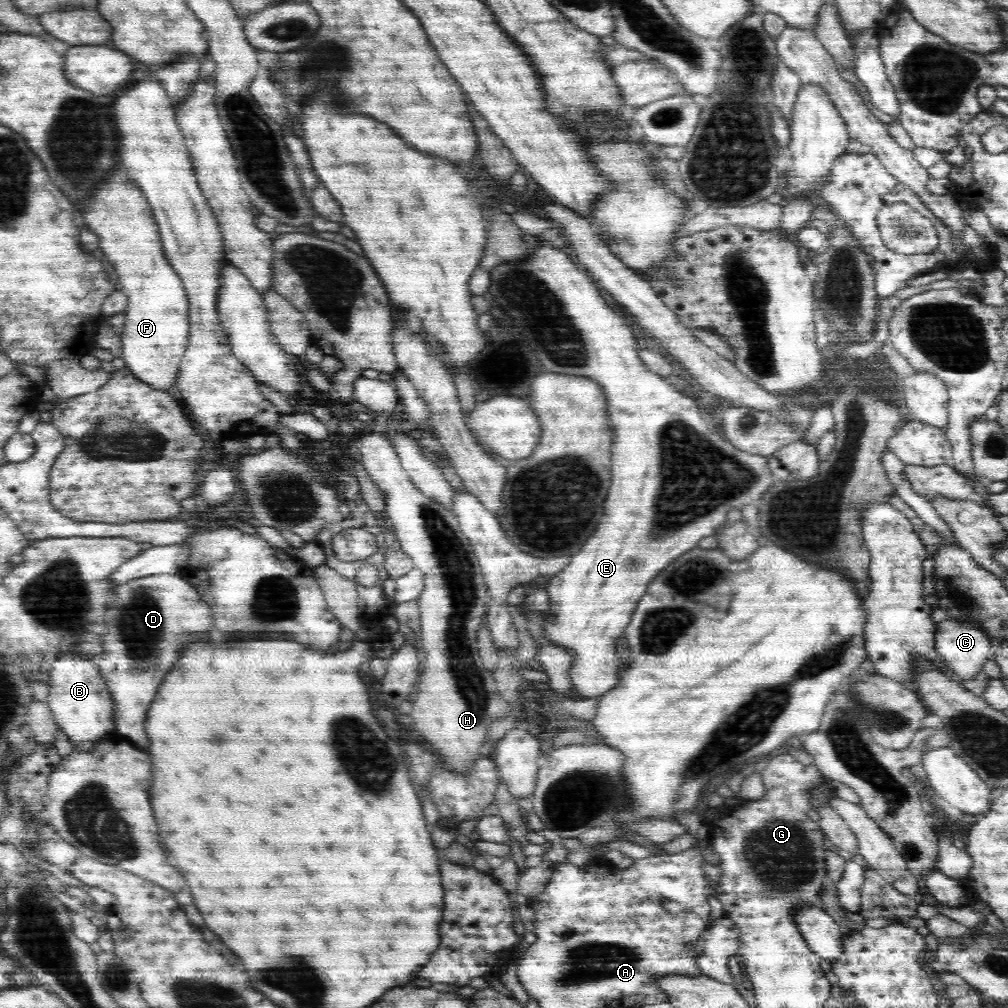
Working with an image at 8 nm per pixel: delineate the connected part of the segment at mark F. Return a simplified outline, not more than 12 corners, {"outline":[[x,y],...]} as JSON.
{"outline":[[116,178],[87,203],[127,296],[125,368],[176,390],[188,300],[150,207]]}

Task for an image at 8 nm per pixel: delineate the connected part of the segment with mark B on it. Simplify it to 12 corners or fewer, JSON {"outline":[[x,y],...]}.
{"outline":[[62,656],[46,704],[74,746],[114,730],[98,664]]}

